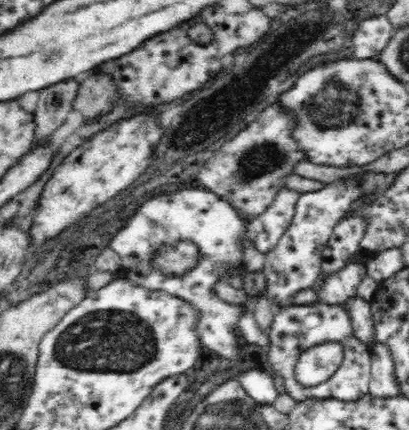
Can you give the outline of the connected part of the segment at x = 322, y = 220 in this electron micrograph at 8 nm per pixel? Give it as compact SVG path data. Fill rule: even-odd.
M366 174L350 175L341 180L331 182L318 191L308 191L299 195L294 207L294 215L280 241L266 254L264 261L264 277L266 295L274 299L278 307L286 303L288 297L300 290L316 287L316 281L322 279L321 253L346 212L350 212L352 201L362 198L362 188L357 182L363 181Z

